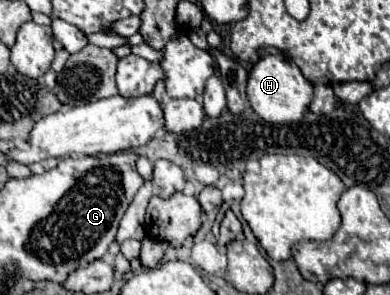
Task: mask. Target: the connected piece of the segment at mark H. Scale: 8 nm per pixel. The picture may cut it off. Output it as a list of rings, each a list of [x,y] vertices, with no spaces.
[[[265,56],[253,66],[249,74],[247,100],[251,102],[255,114],[261,116],[265,122],[271,124],[299,122],[313,100],[313,86],[305,80],[301,70],[293,66],[293,62],[285,60],[283,56]]]

